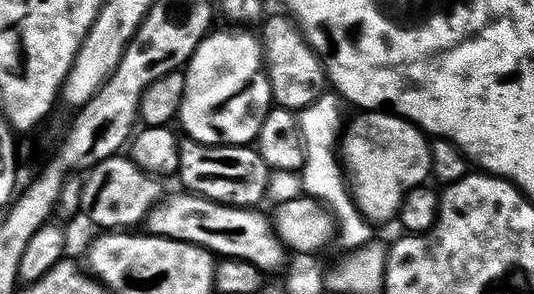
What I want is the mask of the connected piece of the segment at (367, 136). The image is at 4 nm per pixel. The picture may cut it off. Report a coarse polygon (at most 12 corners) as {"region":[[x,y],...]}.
{"region":[[395,113],[342,135],[357,212],[400,214],[433,174],[430,139]]}

